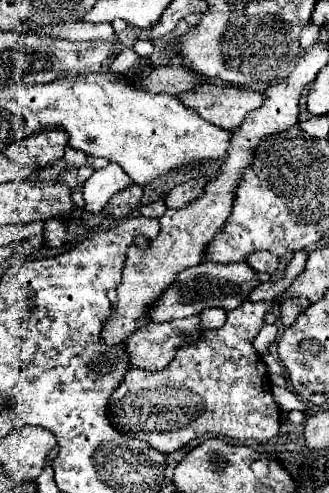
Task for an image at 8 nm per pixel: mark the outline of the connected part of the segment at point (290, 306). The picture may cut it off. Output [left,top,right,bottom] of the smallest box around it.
[280,299,310,327]

